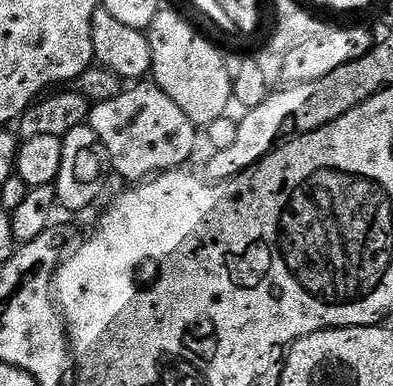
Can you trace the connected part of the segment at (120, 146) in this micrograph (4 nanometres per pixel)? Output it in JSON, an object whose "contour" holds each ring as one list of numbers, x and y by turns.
{"contour":[[141,81,130,91,121,89,117,95,109,100,94,102,89,112,87,126,95,129,97,140,105,147,105,158,108,166,113,167,125,179,133,179,129,181,144,181,152,179,154,175,160,175,162,171,176,171,184,168,185,163,193,155,193,150,197,147,197,135,199,128,190,121,187,113,183,113,183,109,179,109,179,105,175,105,175,101,171,101,171,97,167,97,167,93,163,93,163,89,158,87,152,81]]}

